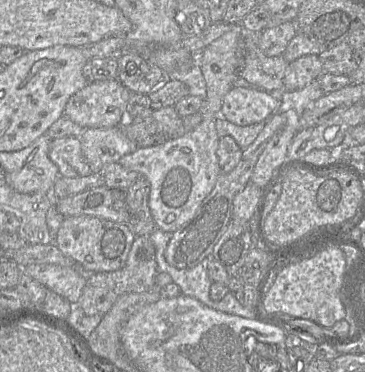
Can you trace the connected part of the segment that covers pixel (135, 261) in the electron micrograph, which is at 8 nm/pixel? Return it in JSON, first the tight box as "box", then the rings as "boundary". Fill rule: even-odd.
{"box":[78,236,157,316],"boundary":[[[135,236],[127,261],[121,269],[87,274],[86,284],[78,303],[88,316],[104,315],[120,296],[144,292],[152,287],[156,283],[157,273],[155,248],[150,236]]]}

